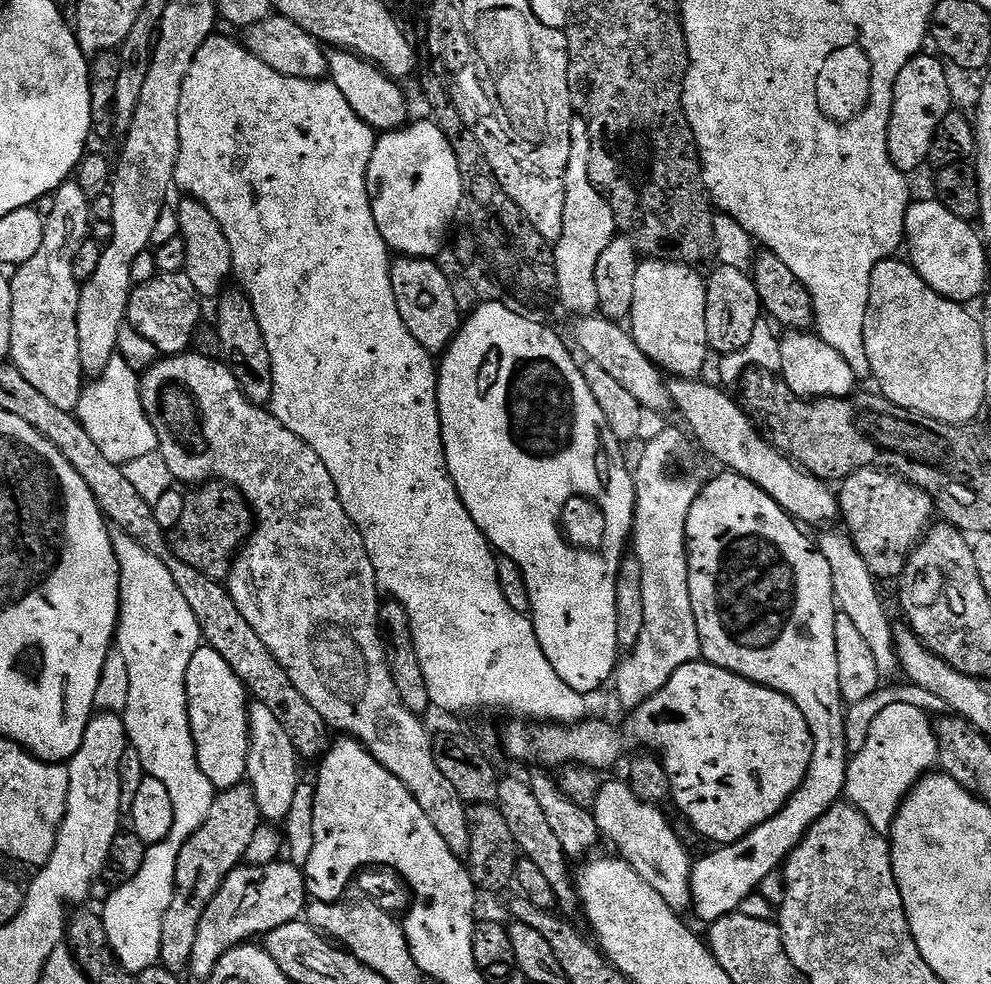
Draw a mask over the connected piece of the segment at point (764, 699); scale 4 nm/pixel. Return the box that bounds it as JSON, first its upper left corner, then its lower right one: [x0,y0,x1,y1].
[629,658,812,846]

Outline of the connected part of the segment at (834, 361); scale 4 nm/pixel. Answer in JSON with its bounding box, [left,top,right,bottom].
[779,330,858,400]

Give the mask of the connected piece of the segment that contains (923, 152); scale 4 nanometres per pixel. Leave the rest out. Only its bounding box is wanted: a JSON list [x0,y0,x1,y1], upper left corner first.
[888,54,953,174]

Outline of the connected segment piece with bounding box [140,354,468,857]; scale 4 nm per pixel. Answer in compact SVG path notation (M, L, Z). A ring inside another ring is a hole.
M199 354L164 356L143 373L140 382L140 397L144 403L148 420L158 434L160 443L158 451L166 462L166 466L170 466L173 481L179 482L181 485L192 484L188 486L199 486L209 480L222 480L225 484L235 484L236 489L244 495L244 499L248 501L248 506L254 513L254 531L240 551L236 553L227 569L227 572L229 571L228 580L226 579L228 593L234 598L242 618L246 618L246 622L250 622L250 626L256 631L258 638L262 638L262 642L271 650L277 662L288 671L290 682L294 682L294 686L300 691L302 698L306 698L306 702L310 702L310 706L314 706L314 710L318 710L318 714L322 714L329 729L336 731L337 728L340 734L358 741L378 763L386 766L386 770L390 770L390 774L394 774L394 778L401 780L410 790L410 794L414 794L418 806L422 806L426 818L430 818L430 822L434 822L438 834L442 834L442 838L446 838L446 846L450 846L454 855L463 857L466 852L466 837L468 835L468 810L464 800L458 794L458 790L454 790L454 786L450 786L450 782L446 782L446 774L442 774L442 770L438 770L438 762L434 762L433 737L428 736L427 730L424 729L425 721L421 717L415 716L407 708L394 686L394 678L388 669L388 661L384 658L384 641L380 626L382 592L376 583L376 571L366 554L362 534L346 514L346 510L338 498L334 478L330 478L330 470L326 470L326 466L322 466L322 458L318 458L318 454L314 454L314 450L310 450L310 446L306 446L306 442L302 442L302 438L298 438L298 434L290 434L290 430L286 430L286 426L282 426L282 422L278 422L278 418L272 415L267 407L250 403L246 394L238 386L234 374L228 369L227 363L216 363L220 362Z

